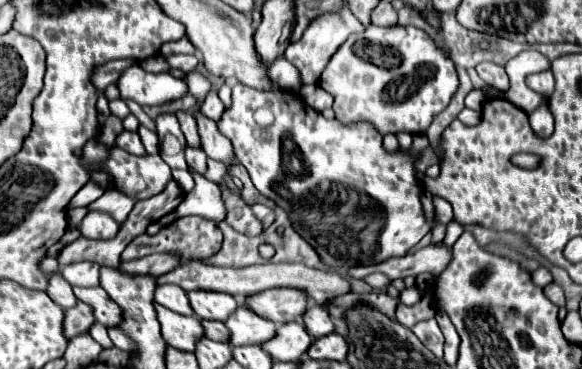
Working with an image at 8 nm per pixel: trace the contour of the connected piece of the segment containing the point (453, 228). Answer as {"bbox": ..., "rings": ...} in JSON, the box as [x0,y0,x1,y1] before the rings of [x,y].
{"bbox":[444,220,462,248],"rings":[[[454,220],[454,222],[450,222],[448,224],[448,232],[446,232],[446,238],[444,238],[444,242],[448,242],[448,248],[452,248],[454,246],[454,242],[460,238],[460,234],[462,234],[462,226]]]}

